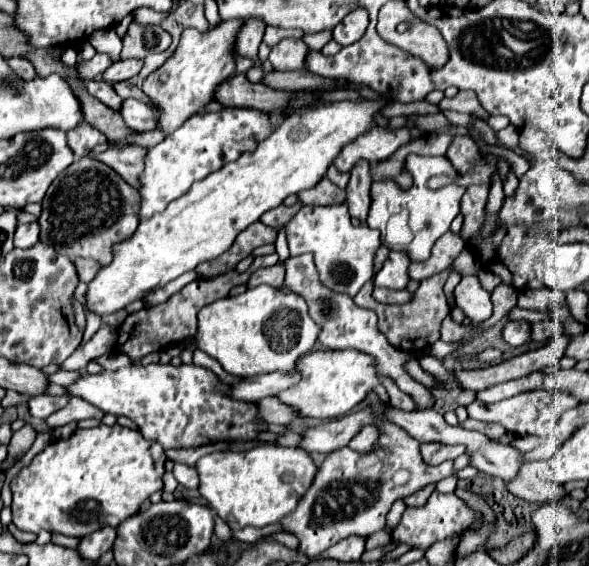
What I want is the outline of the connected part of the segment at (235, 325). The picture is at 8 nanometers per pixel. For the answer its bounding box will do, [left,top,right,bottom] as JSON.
[197,285,319,377]

